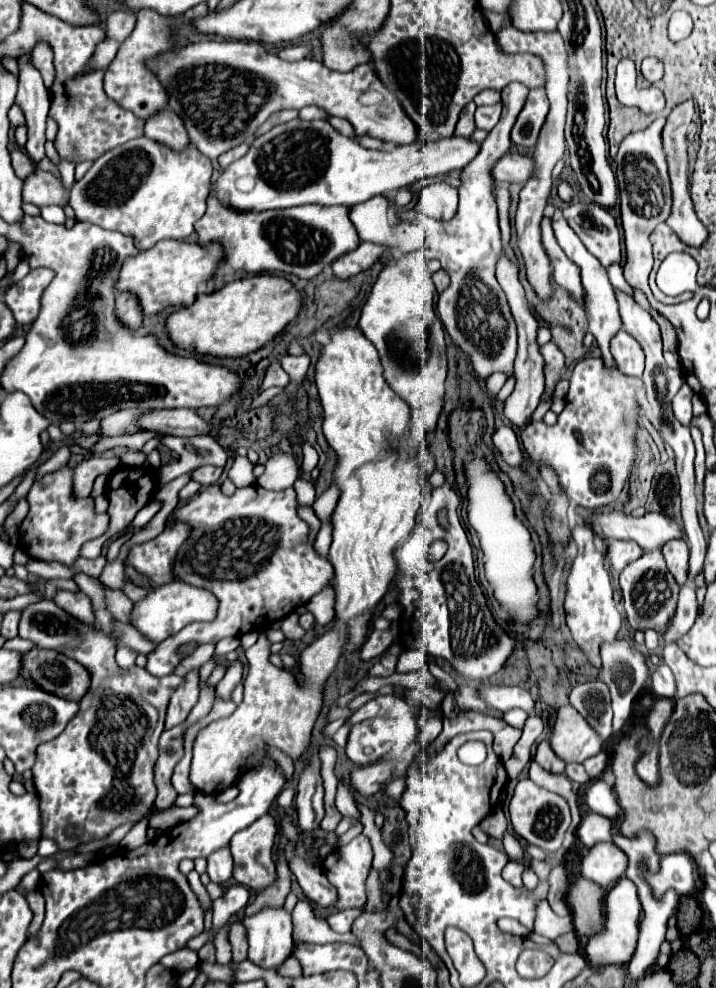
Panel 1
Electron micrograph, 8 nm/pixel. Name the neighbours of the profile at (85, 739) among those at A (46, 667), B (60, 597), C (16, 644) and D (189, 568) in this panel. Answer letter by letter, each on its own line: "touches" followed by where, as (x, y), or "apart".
A: touches (76, 662)
B: touches (71, 614)
C: touches (27, 640)
D: touches (157, 676)

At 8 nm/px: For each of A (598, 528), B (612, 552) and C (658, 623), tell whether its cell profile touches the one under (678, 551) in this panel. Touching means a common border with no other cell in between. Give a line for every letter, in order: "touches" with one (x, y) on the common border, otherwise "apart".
A: touches (669, 540)
B: apart
C: touches (668, 569)

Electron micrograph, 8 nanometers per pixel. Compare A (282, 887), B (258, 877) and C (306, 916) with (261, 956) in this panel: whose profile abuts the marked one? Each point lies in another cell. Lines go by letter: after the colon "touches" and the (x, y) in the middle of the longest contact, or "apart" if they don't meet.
A: touches (262, 909)
B: apart
C: touches (292, 928)

